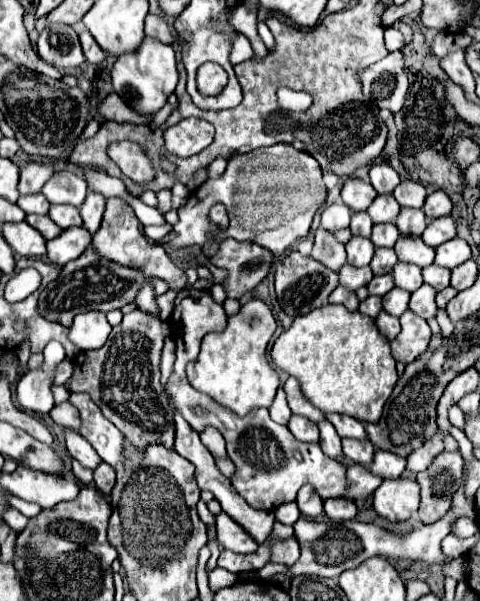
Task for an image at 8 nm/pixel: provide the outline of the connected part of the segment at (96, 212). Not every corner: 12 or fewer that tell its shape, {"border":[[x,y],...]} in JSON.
{"border":[[90,191],[80,207],[84,229],[100,227],[106,199]]}

